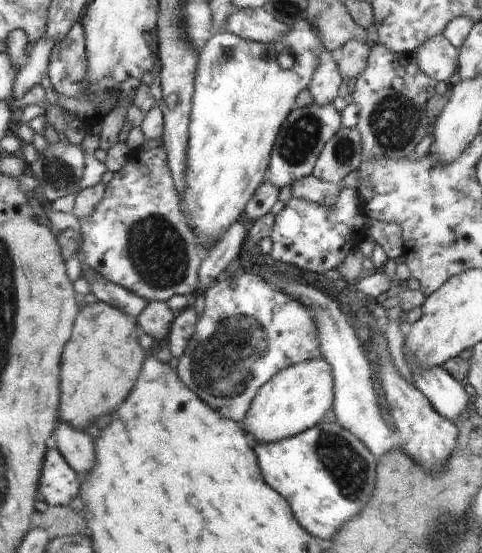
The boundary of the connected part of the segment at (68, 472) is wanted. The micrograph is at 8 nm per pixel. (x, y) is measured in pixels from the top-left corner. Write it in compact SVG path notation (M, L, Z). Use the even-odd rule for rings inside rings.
M51 448L45 456L45 475L42 476L41 499L48 505L68 506L81 492L80 477L61 452Z

